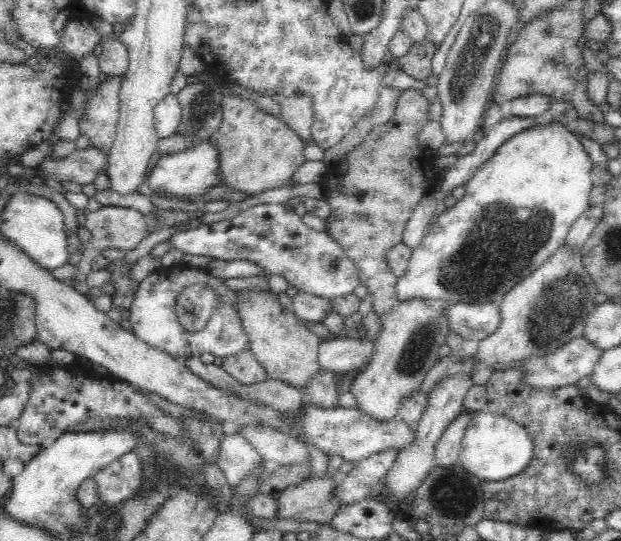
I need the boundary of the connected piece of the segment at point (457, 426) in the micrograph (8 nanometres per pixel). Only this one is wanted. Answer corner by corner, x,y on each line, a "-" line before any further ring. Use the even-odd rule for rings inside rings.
469,410
461,412
454,422
447,426
441,439
435,446
435,464
449,467
459,463
460,447
464,438
466,427
469,426
476,412

